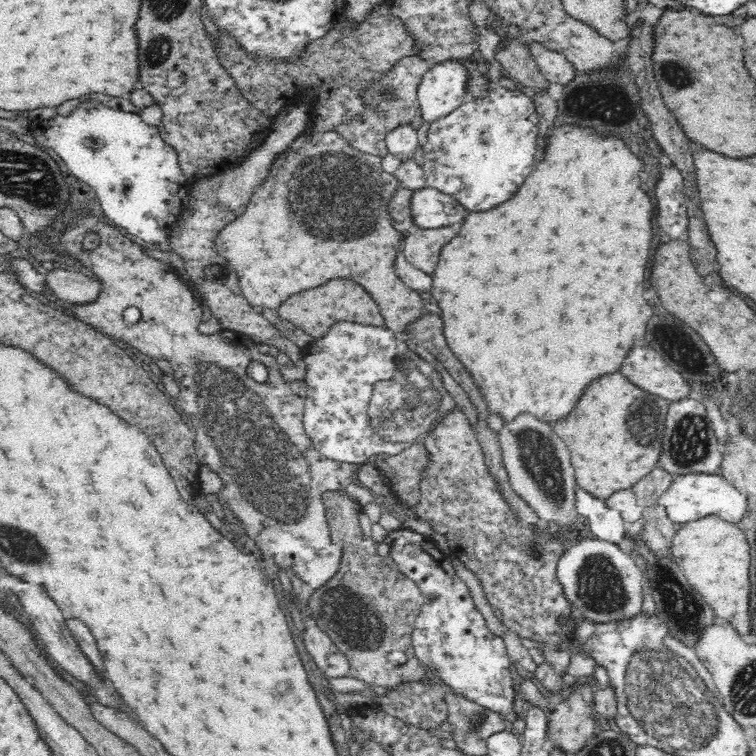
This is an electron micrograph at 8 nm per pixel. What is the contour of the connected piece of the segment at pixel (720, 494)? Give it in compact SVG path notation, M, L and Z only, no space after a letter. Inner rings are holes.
M692 474L676 477L670 488L666 489L659 498L659 504L675 524L698 520L708 515L716 515L722 520L737 524L746 512L746 495L740 493L735 486L726 481L719 474Z

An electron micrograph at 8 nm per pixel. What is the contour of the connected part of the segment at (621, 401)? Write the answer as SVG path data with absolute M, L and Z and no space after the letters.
M619 370L594 378L568 416L552 422L556 434L568 445L575 482L604 499L618 488L630 488L656 468L670 403L636 386Z

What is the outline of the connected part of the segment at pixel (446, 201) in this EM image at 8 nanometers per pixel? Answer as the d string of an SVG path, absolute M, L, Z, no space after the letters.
M432 186L413 191L411 198L413 222L422 228L456 224L466 216L466 209L455 196Z

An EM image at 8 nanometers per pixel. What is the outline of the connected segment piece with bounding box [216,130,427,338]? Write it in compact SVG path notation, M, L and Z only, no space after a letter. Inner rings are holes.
M337 130L299 135L276 158L264 182L253 190L244 212L223 228L216 239L216 250L226 258L232 272L236 273L241 295L252 306L266 305L268 309L276 309L294 292L320 286L330 278L350 276L366 288L379 306L384 327L403 338L408 328L427 312L422 296L406 287L396 274L396 257L401 253L401 239L392 227L389 204L400 187L401 182L395 175L382 169L381 157L358 150Z

